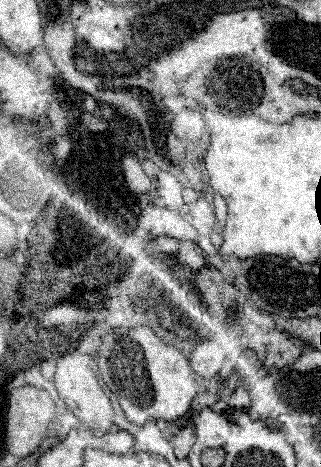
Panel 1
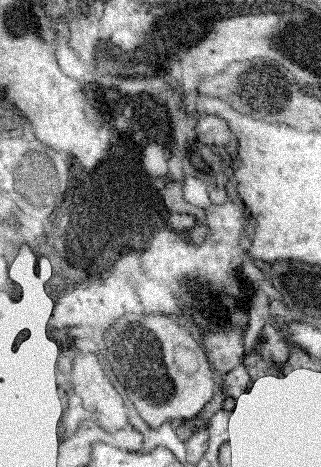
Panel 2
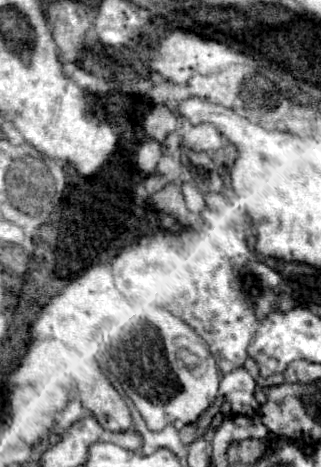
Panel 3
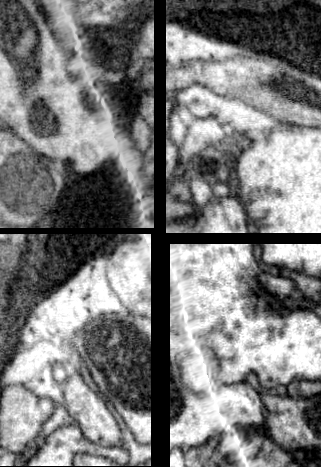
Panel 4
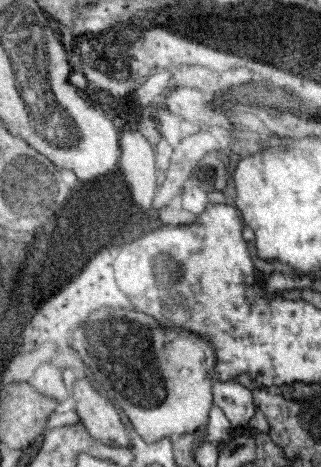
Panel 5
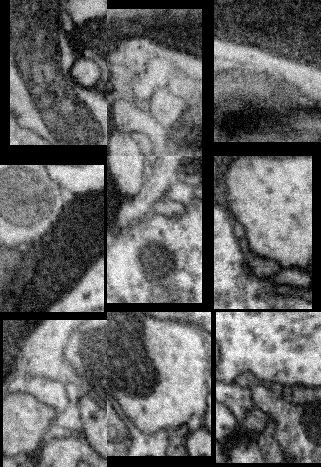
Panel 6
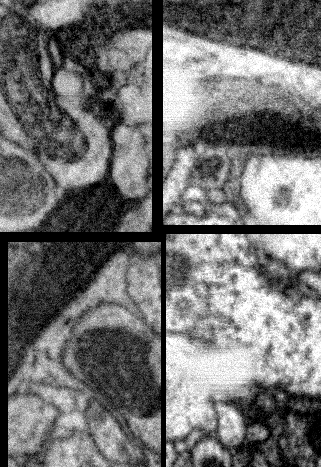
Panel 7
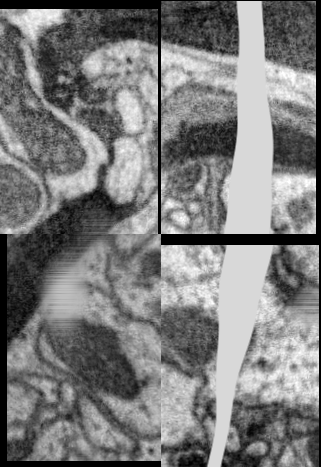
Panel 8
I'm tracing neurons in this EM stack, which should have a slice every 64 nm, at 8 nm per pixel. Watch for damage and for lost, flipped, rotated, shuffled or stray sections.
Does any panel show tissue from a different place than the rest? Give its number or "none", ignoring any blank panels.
none

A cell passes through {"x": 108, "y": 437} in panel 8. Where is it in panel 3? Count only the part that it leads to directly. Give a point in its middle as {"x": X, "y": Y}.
{"x": 111, "y": 411}

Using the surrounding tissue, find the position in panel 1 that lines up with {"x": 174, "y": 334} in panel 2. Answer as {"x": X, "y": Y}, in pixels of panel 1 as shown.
{"x": 158, "y": 341}

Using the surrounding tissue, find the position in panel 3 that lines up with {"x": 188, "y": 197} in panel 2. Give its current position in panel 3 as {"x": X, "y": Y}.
{"x": 184, "y": 201}

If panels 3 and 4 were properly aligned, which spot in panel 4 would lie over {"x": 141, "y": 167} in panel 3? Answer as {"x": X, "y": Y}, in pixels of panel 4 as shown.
{"x": 134, "y": 153}

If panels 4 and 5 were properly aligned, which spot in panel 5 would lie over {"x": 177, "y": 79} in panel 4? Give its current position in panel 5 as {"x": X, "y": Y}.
{"x": 174, "y": 85}

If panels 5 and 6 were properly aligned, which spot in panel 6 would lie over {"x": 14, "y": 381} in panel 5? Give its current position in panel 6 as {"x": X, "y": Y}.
{"x": 16, "y": 389}

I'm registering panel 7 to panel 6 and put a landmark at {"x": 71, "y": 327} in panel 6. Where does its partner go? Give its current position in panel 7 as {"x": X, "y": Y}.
{"x": 77, "y": 327}

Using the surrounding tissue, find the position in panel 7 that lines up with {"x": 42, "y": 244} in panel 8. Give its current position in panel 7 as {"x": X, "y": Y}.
{"x": 59, "y": 260}

